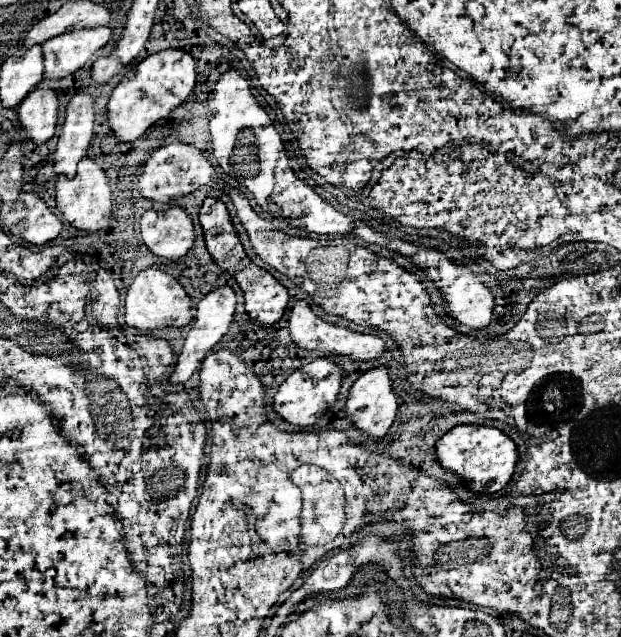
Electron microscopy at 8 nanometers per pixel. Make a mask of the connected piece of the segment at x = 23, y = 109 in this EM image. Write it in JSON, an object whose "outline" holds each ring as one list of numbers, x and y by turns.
{"outline":[[36,87,18,107,18,121,34,143,44,143,54,135,58,121,58,95,54,89]]}

